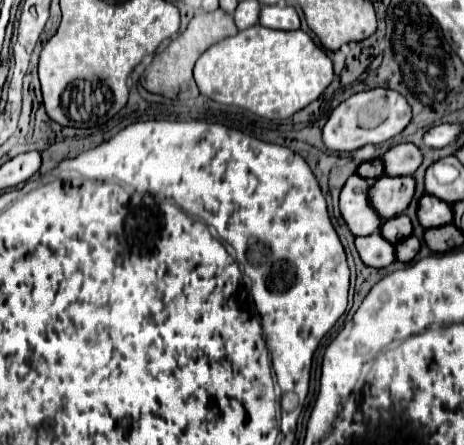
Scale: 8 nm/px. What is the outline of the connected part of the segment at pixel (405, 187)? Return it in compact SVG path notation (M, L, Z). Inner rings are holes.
M382 175L370 185L370 205L380 219L400 215L414 195L414 177L388 177Z

